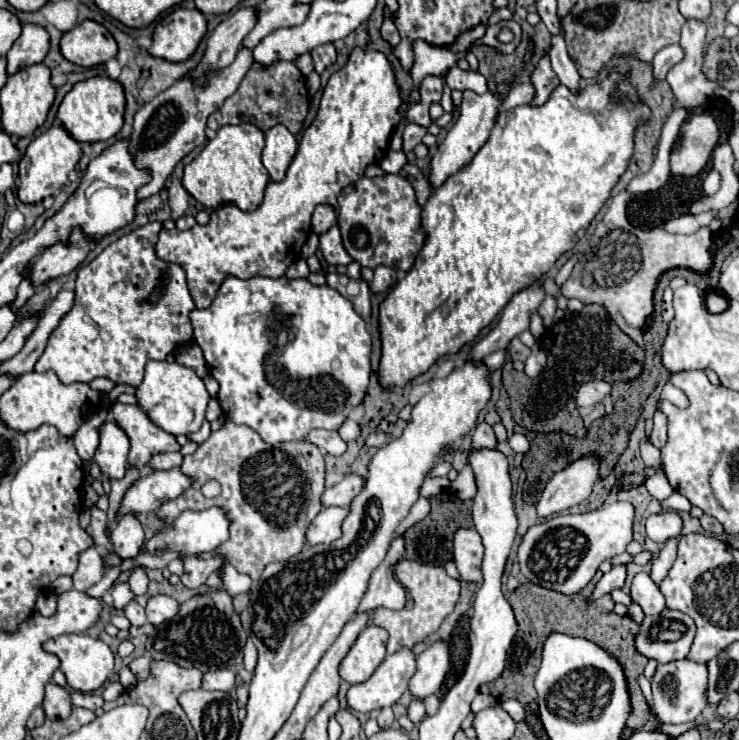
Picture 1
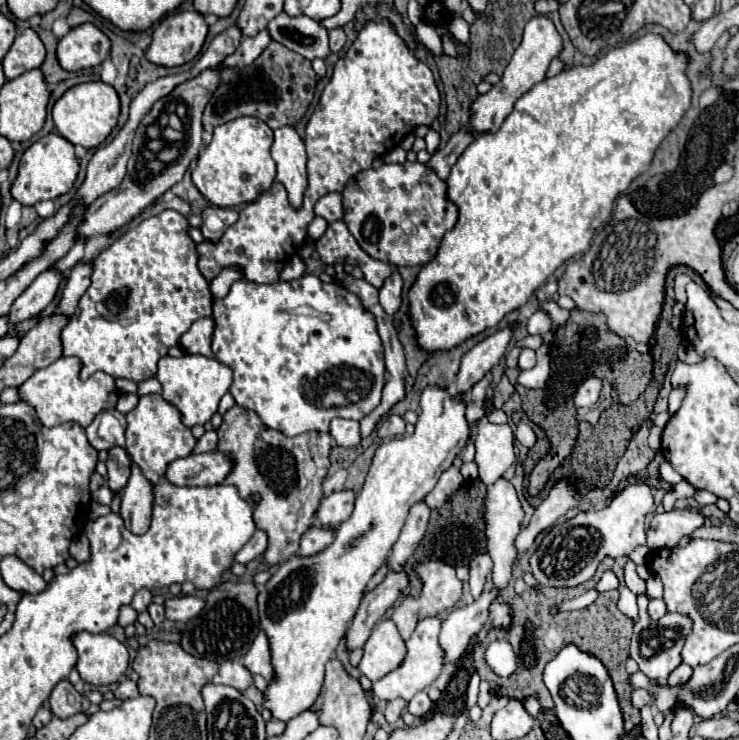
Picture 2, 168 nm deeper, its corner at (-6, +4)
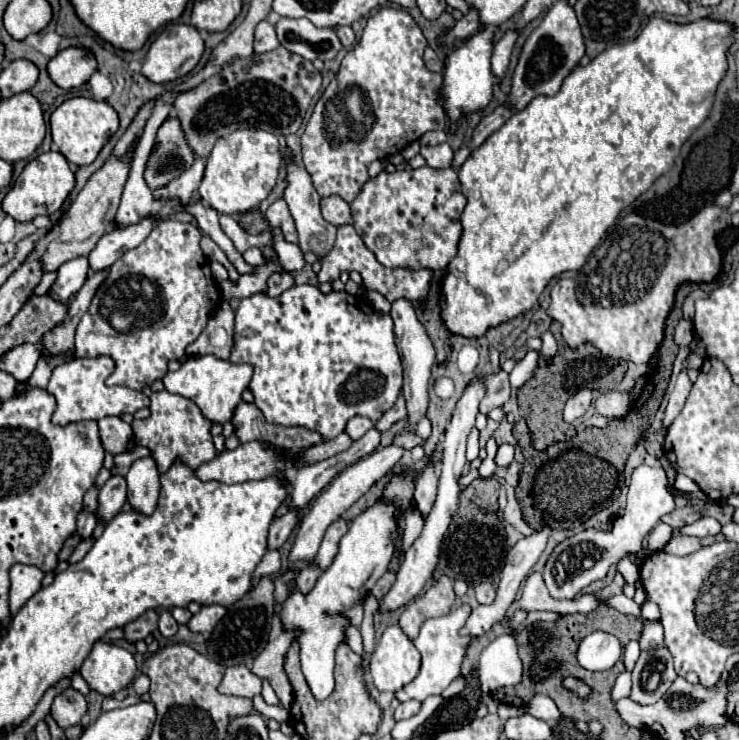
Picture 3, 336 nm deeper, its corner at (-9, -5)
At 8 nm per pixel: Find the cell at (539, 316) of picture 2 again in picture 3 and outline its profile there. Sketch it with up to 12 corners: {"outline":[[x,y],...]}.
{"outline":[[530,353],[512,369],[514,389],[534,375],[538,353]]}

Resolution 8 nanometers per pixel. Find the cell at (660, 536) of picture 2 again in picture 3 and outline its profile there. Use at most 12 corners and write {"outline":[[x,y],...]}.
{"outline":[[702,517],[684,525],[682,535],[708,537],[718,535],[722,525],[712,517]]}

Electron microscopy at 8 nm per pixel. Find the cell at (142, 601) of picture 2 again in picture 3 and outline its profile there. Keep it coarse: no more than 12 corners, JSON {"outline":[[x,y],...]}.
{"outline":[[146,611],[122,627],[124,639],[136,643],[158,629],[158,613]]}

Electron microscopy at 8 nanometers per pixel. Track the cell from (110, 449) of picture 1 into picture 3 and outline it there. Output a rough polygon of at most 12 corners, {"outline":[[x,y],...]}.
{"outline":[[112,475],[100,489],[96,517],[108,523],[126,501],[126,479]]}

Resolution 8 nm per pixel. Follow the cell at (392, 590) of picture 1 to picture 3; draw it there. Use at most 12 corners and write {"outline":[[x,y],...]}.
{"outline":[[426,465],[414,485],[414,501],[426,517],[438,489],[438,467]]}

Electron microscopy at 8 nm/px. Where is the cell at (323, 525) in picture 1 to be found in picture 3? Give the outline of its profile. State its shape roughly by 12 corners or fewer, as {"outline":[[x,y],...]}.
{"outline":[[308,565],[296,579],[300,593],[310,593],[320,569]]}

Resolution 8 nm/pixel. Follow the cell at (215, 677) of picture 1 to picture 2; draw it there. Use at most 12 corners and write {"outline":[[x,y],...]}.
{"outline":[[227,662],[213,684],[243,692],[253,684],[251,672],[239,662]]}

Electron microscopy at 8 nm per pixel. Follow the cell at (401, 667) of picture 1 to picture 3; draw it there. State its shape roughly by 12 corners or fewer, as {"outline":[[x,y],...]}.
{"outline":[[460,605],[428,619],[414,645],[418,677],[398,701],[440,695],[458,675],[472,643],[462,627],[472,613]]}

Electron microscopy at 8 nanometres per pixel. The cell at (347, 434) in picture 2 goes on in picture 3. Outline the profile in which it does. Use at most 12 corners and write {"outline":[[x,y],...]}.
{"outline":[[352,417],[346,433],[356,441],[374,423],[368,417]]}

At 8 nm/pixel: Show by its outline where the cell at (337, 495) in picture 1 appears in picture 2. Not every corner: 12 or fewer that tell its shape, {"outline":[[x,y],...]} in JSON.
{"outline":[[353,490],[331,492],[321,500],[317,518],[337,528],[353,512]]}

